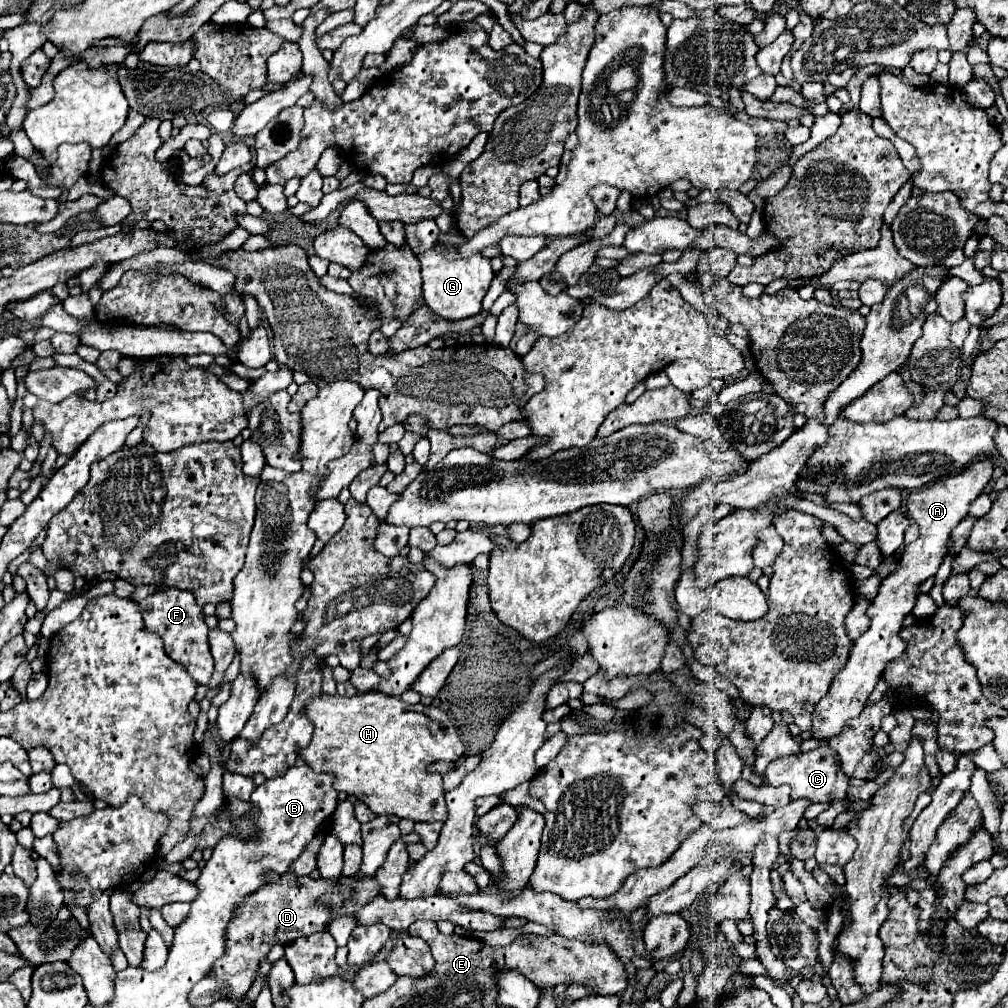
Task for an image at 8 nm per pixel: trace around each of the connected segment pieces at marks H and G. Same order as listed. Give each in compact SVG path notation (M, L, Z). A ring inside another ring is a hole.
M367 692L351 698L321 694L307 704L307 716L313 722L315 732L311 744L299 750L299 756L315 772L333 772L333 786L337 792L345 792L367 802L375 814L393 814L415 822L445 822L449 818L443 798L443 776L427 772L427 766L435 762L459 762L465 756L465 744L449 716L439 706L425 706L421 702L405 704L401 698L393 698L383 692Z
M441 242L437 246L433 246L431 250L419 254L419 262L421 262L421 276L423 276L423 300L425 304L439 314L445 320L461 320L461 318L469 318L481 312L481 300L487 294L491 280L493 280L493 272L491 272L491 260L485 258L481 252L477 256L455 256L453 252L441 250Z

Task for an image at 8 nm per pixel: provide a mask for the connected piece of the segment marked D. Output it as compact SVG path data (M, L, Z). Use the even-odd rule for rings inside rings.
M285 872L283 876L271 876L269 882L259 888L259 892L251 894L245 902L241 902L237 916L227 928L225 956L221 956L221 960L217 960L211 970L211 974L215 974L217 978L227 980L227 998L247 994L253 976L259 970L261 958L265 958L275 944L287 946L301 936L325 930L327 924L335 920L335 916L329 916L325 908L317 906L317 898L325 892L325 884L327 882L323 878L313 880L309 876L295 876Z

